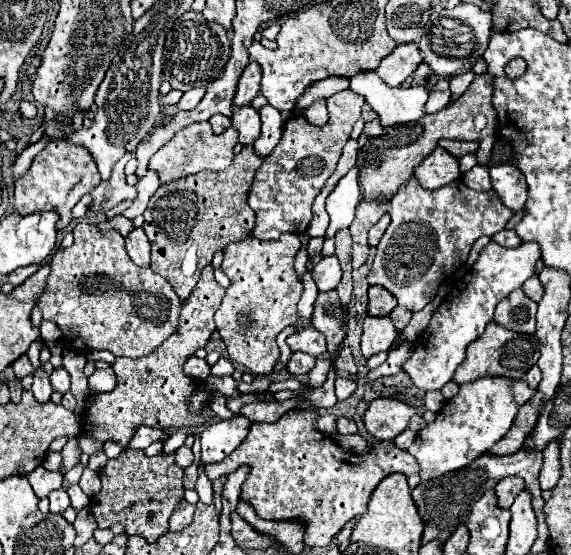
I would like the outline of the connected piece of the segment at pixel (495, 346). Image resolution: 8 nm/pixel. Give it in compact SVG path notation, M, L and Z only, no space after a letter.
M491 320L487 324L485 332L477 338L477 342L469 344L465 360L457 366L457 370L453 374L453 382L467 384L477 378L483 378L483 376L507 376L513 380L521 380L527 374L527 370L537 362L537 356L539 356L539 344L533 334L527 336L527 334L511 332Z

